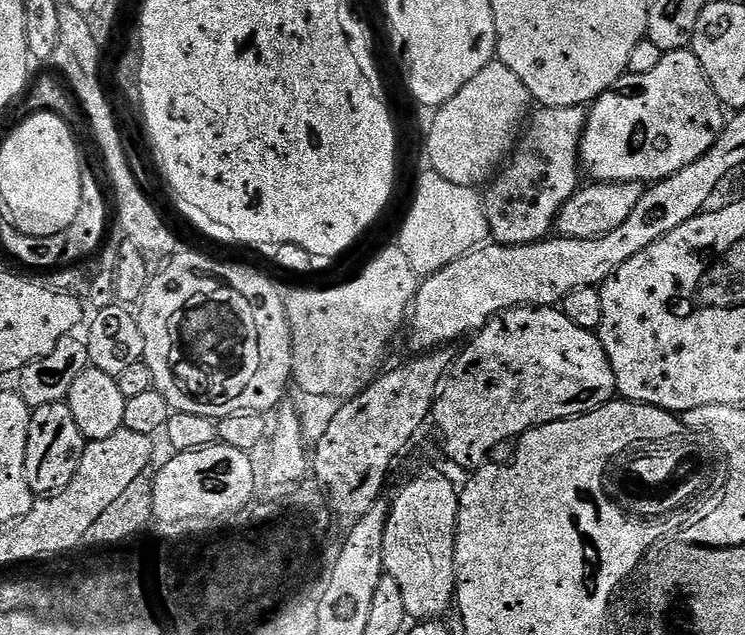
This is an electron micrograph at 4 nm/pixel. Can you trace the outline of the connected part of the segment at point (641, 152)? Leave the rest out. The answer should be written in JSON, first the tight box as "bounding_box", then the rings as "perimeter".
{"bounding_box":[580,50,726,186],"perimeter":[[[690,50],[666,52],[662,62],[658,62],[658,67],[654,70],[650,70],[647,74],[634,74],[633,76],[625,74],[611,90],[602,93],[594,101],[588,112],[588,124],[584,127],[584,137],[580,143],[580,162],[583,171],[587,175],[589,172],[592,175],[589,177],[593,181],[607,182],[609,180],[617,180],[618,182],[634,182],[635,184],[651,186],[658,180],[670,178],[670,174],[678,174],[678,170],[690,166],[690,162],[698,162],[698,158],[702,158],[702,154],[706,154],[710,150],[710,146],[714,146],[714,142],[720,137],[720,131],[724,129],[725,123],[726,109],[720,103],[718,94],[714,94],[714,86],[710,86],[710,82],[706,78],[706,74],[702,70],[702,66],[695,54]]]}

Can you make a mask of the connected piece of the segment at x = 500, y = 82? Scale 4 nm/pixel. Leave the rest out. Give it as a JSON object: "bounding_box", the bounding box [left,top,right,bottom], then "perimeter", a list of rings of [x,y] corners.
{"bounding_box":[426,62,530,189],"perimeter":[[[493,62],[478,70],[478,74],[474,74],[450,102],[435,109],[431,117],[432,128],[428,132],[426,149],[433,170],[455,186],[473,189],[480,186],[513,151],[518,133],[529,115],[528,104],[530,97],[526,86],[522,86],[522,78],[518,78],[510,66]]]}

